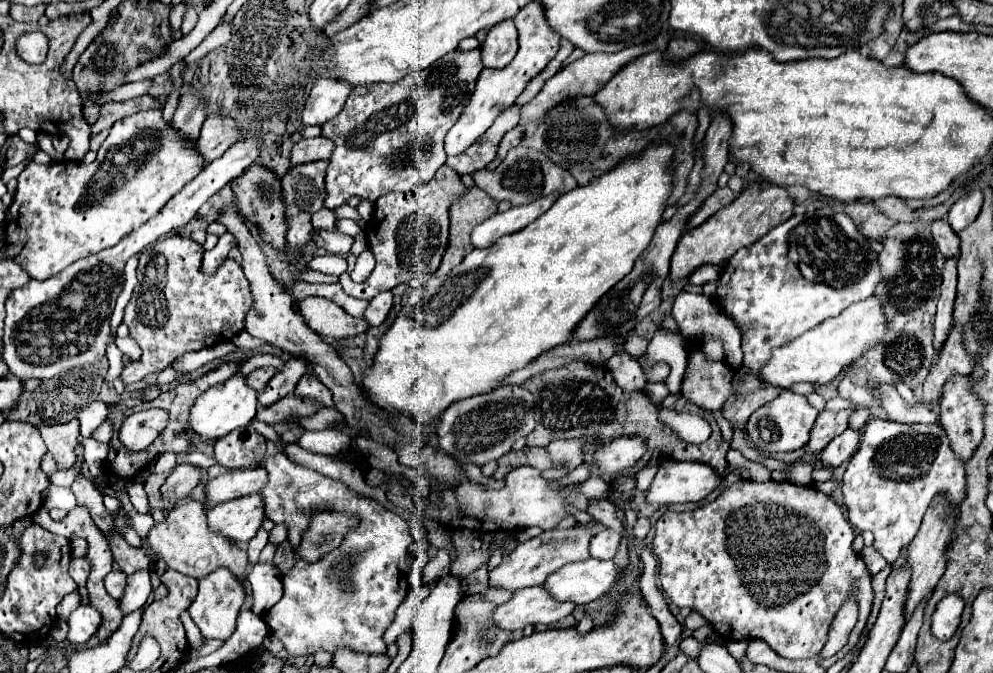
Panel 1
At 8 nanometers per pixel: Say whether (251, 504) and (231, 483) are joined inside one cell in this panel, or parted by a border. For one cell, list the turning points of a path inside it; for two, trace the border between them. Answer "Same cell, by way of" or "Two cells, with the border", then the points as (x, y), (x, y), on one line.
Two cells, with the border (209, 508), (211, 508), (211, 506), (217, 505), (218, 503), (229, 501), (230, 499), (238, 499), (238, 497), (245, 497), (246, 495), (262, 493)

